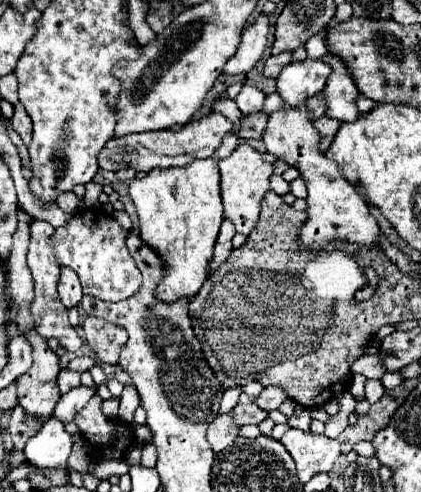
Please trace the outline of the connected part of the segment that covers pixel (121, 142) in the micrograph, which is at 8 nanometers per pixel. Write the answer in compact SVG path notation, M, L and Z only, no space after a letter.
M256 111L252 115L244 115L240 121L240 127L236 127L232 121L228 121L220 113L210 113L202 119L194 119L188 125L180 129L164 129L164 131L146 131L146 133L132 133L124 137L112 137L106 145L104 151L98 155L98 165L100 169L106 171L120 171L124 167L132 167L140 173L148 173L156 167L176 167L176 165L186 165L188 161L194 159L204 159L210 157L222 143L222 137L228 133L236 133L240 139L262 139L264 127L268 121L266 111Z

